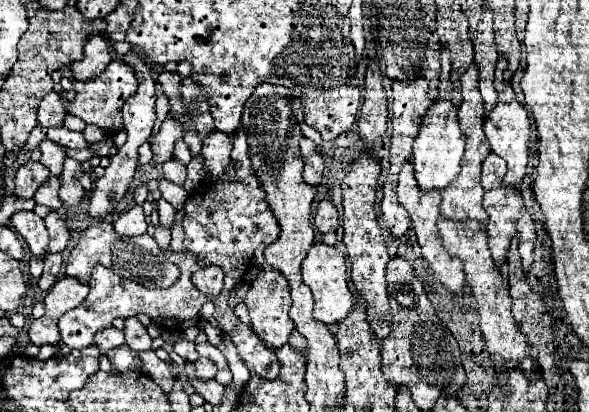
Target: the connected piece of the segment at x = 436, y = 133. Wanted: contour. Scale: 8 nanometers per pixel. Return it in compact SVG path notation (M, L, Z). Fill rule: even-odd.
M447 50L441 52L441 74L439 74L439 96L435 104L427 110L423 116L421 132L417 134L417 140L413 142L413 166L415 166L415 178L419 184L419 190L445 190L451 186L451 182L459 174L459 162L463 158L465 140L457 122L457 108L451 104L451 82L449 82L449 70L451 70L451 56Z

